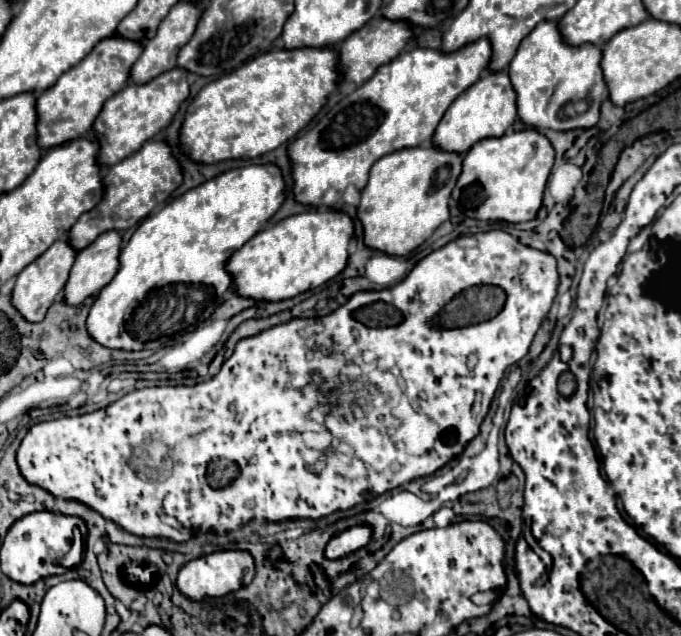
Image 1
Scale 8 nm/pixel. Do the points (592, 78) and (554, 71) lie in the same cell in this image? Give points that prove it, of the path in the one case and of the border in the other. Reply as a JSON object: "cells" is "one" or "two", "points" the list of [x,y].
{"cells":"one","points":[[573,75]]}

